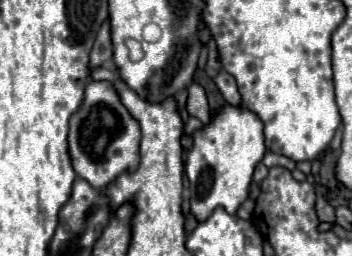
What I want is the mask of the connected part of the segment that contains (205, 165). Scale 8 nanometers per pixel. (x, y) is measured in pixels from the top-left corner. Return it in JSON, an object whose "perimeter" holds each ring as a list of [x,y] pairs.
{"perimeter":[[[227,104],[211,120],[211,124],[205,126],[201,132],[195,132],[193,138],[193,148],[185,158],[191,214],[199,222],[205,222],[217,206],[225,208],[229,214],[235,214],[249,194],[249,184],[257,162],[261,162],[265,154],[261,120],[245,108]]]}

